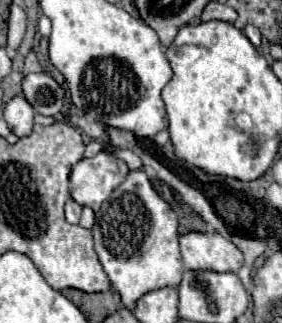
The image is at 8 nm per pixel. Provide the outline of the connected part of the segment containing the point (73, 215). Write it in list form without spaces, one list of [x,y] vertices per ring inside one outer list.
[[[69,198],[69,200],[67,200],[67,204],[65,204],[65,216],[67,216],[69,224],[79,224],[81,206],[79,206],[79,204],[77,204],[73,198]]]

